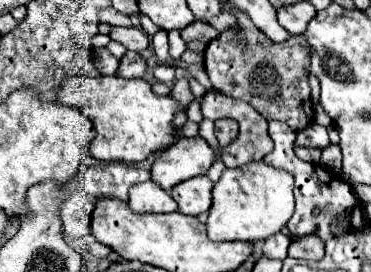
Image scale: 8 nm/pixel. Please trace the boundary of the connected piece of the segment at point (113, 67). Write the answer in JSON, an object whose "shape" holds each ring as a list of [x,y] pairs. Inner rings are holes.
{"shape":[[[97,48],[95,52],[95,66],[101,74],[117,74],[117,68],[119,68],[119,60],[113,56],[113,54],[101,54],[101,52],[107,52],[105,48]]]}

